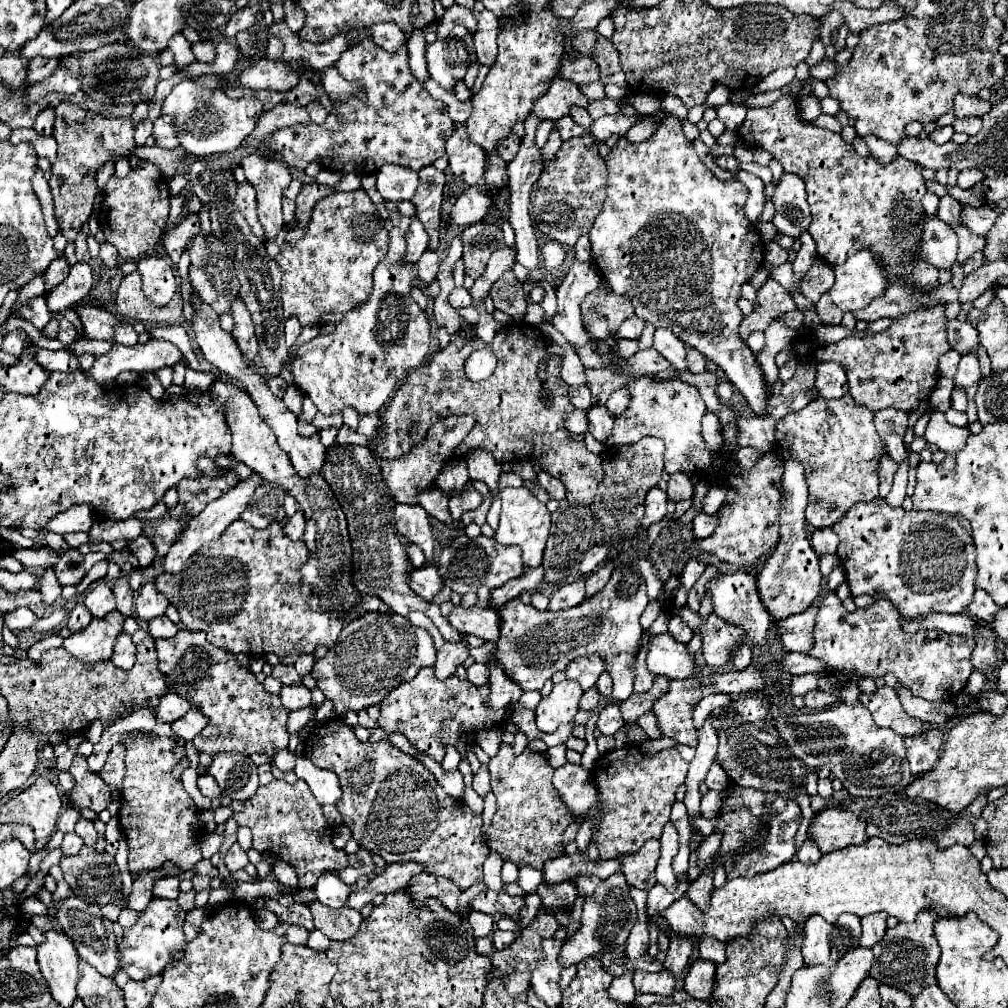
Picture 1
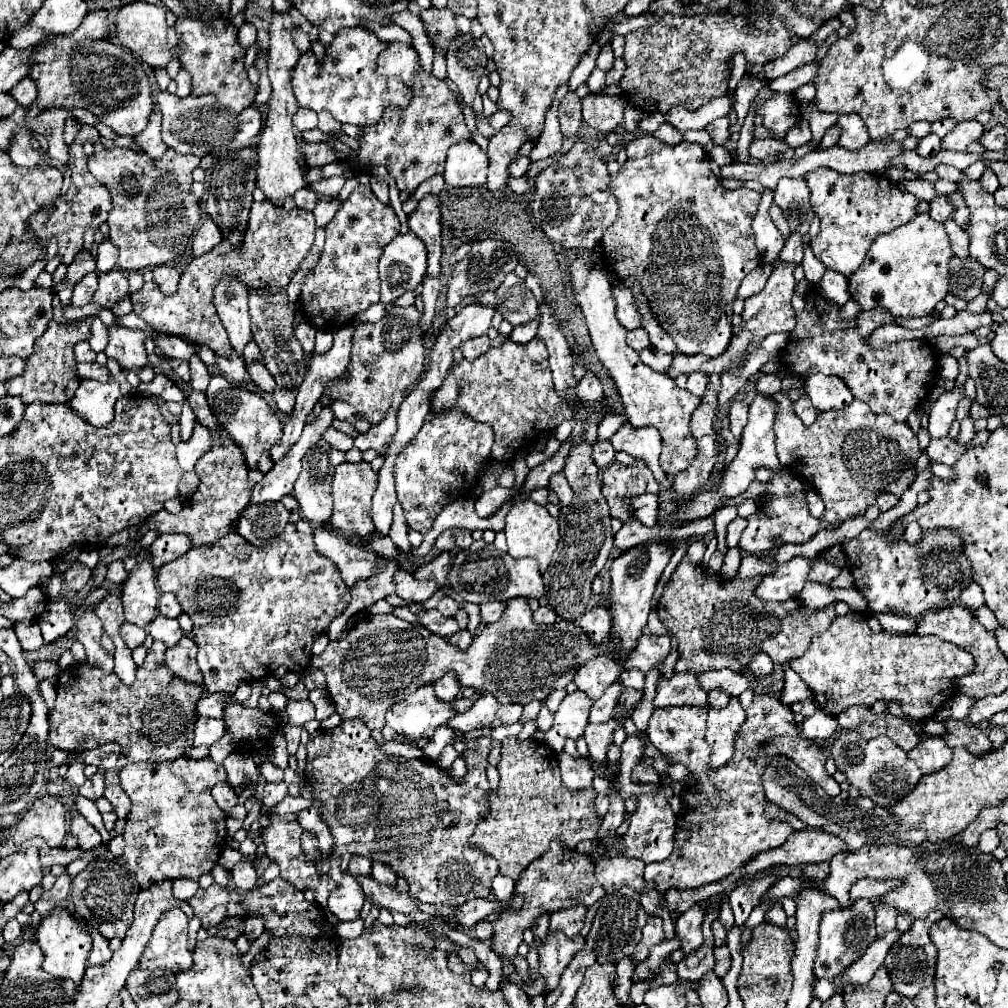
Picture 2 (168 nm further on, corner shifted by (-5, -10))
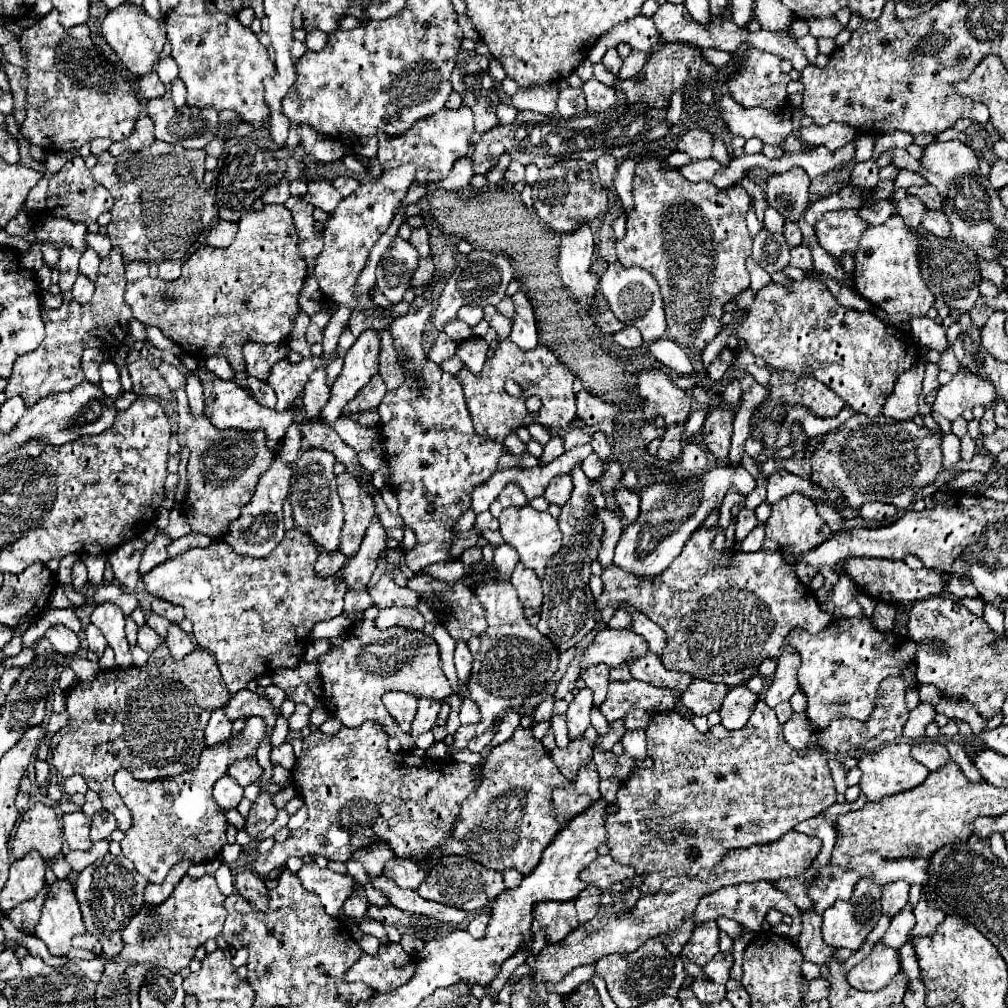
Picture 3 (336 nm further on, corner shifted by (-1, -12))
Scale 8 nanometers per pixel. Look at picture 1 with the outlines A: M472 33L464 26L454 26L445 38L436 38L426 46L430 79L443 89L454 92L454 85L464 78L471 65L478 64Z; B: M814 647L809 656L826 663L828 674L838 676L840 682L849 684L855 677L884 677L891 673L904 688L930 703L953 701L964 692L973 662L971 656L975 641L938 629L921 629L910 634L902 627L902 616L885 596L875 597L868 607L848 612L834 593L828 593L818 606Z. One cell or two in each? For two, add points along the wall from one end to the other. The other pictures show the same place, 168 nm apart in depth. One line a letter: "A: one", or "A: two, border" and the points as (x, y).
A: one
B: one

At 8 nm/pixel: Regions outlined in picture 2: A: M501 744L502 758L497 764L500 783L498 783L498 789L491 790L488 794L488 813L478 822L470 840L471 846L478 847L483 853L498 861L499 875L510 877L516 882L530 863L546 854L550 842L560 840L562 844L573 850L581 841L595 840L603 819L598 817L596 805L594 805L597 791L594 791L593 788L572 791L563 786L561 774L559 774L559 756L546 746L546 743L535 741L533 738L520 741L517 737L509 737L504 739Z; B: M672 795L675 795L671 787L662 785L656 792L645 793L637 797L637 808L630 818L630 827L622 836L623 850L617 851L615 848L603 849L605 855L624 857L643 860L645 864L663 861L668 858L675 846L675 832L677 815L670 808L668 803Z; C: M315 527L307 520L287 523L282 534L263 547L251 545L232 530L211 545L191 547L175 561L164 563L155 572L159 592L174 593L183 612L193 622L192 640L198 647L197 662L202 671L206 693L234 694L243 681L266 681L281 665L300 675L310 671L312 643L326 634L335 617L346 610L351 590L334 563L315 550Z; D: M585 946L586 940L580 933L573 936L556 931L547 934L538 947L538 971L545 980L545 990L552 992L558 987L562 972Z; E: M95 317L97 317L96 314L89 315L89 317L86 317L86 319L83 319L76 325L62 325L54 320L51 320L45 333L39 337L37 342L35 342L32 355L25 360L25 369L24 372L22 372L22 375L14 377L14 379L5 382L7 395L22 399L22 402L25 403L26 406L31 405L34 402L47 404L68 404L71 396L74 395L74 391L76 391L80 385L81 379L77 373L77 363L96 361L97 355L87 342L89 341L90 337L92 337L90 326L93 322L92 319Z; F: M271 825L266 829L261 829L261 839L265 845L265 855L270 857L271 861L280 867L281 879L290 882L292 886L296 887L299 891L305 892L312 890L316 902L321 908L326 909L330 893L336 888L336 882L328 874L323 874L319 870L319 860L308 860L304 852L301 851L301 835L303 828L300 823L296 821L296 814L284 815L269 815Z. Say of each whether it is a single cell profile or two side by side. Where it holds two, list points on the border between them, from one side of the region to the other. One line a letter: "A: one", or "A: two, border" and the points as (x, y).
A: one
B: one
C: one
D: one
E: two, border (86, 341), (80, 340), (73, 348), (74, 357), (77, 362)
F: one

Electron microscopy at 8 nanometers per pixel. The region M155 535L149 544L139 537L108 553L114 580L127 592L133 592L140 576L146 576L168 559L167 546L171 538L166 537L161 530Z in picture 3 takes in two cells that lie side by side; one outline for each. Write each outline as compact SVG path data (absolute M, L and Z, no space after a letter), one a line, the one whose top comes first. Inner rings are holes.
M161 530L155 533L152 542L147 544L146 550L142 552L139 561L139 575L146 576L150 571L154 570L168 559L167 546L171 542L171 538L166 537Z
M142 537L135 538L120 545L113 552L108 553L114 580L127 592L133 592L140 578L138 569L142 552L146 550L147 542Z

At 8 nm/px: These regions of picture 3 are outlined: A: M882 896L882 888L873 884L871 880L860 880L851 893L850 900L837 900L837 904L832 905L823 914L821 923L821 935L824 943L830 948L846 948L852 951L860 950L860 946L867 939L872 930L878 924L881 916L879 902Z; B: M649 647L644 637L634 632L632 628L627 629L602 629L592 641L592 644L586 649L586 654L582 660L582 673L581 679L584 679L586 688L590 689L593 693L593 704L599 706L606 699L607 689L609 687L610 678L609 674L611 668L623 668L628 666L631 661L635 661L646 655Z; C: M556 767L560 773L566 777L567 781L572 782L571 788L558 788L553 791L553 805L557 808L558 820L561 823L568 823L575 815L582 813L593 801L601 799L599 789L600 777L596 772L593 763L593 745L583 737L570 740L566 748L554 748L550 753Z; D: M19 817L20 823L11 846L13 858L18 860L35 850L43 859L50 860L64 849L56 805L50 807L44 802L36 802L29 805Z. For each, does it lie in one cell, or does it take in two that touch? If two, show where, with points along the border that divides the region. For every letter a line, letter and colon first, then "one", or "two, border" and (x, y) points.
A: one
B: two, border (611, 667), (605, 663), (598, 663), (591, 664), (582, 669)
C: two, border (591, 758), (577, 774), (573, 782)
D: one

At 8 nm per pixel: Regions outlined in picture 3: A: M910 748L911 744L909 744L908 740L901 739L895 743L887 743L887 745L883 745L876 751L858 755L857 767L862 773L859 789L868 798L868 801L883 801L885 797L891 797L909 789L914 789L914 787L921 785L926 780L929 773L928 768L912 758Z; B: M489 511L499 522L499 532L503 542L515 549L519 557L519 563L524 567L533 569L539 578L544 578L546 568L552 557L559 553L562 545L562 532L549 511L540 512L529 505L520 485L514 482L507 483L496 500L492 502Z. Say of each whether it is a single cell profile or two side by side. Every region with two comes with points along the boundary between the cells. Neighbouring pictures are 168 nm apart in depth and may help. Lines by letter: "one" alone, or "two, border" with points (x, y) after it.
A: one
B: two, border (528, 505), (508, 506), (497, 518)

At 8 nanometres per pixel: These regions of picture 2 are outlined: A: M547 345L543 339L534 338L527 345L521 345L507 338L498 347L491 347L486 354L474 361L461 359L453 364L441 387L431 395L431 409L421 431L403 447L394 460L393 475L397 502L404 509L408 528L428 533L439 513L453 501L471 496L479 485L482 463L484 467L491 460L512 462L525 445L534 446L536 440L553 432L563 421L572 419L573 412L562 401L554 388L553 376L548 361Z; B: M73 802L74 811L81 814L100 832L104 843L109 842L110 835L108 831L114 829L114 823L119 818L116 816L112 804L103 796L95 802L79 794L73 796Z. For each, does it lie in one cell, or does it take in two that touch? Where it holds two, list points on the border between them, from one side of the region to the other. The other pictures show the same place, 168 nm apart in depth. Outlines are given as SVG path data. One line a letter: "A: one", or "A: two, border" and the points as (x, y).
A: two, border (431, 408), (438, 411), (456, 407), (476, 421), (486, 422), (493, 430), (491, 459)
B: two, border (95, 802), (94, 804), (102, 819), (102, 824), (108, 830)

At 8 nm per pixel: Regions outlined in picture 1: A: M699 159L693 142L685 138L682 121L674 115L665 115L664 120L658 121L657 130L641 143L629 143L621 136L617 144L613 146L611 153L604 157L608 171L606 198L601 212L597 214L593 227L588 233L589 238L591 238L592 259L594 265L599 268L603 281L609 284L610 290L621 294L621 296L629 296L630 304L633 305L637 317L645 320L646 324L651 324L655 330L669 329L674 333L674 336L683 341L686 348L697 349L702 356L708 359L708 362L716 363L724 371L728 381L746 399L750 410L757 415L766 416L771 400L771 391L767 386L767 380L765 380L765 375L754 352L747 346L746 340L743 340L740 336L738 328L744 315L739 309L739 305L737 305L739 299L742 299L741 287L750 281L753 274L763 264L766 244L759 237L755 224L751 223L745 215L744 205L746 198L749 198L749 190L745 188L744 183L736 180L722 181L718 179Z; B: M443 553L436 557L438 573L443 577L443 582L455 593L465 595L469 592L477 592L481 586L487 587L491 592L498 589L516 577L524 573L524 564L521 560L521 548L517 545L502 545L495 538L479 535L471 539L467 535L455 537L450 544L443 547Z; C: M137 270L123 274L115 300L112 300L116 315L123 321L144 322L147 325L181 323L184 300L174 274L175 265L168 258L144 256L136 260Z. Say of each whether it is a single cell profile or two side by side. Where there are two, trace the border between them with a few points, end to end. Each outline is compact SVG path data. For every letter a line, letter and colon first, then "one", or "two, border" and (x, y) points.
A: one
B: one
C: two, border (136, 270), (140, 277), (143, 295), (156, 306), (166, 304), (178, 288)

